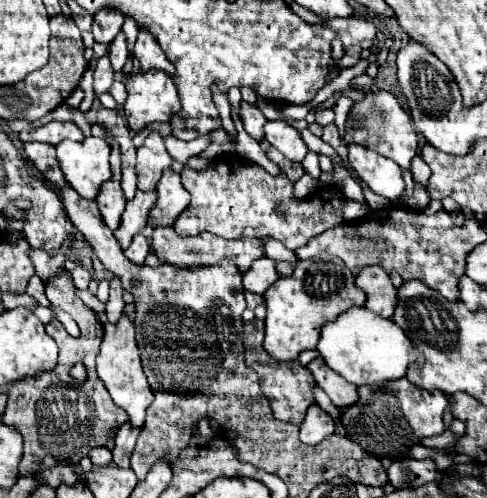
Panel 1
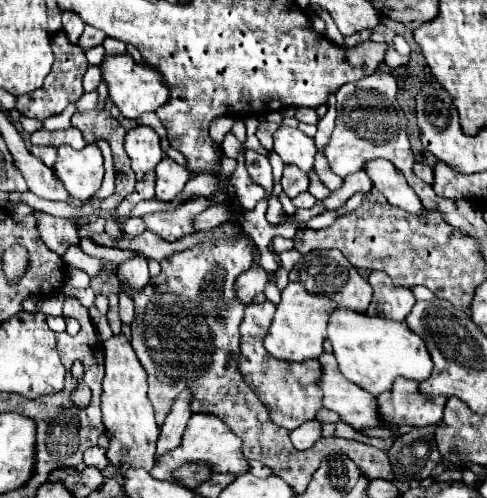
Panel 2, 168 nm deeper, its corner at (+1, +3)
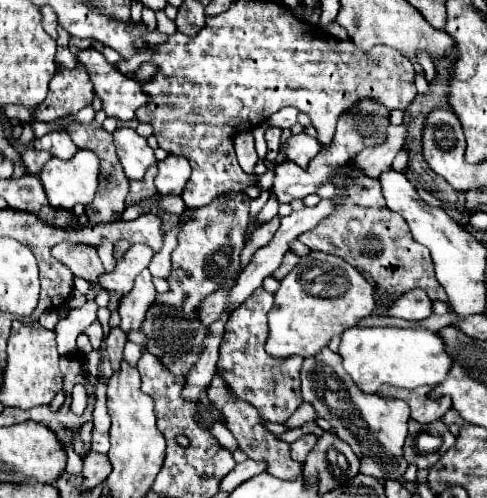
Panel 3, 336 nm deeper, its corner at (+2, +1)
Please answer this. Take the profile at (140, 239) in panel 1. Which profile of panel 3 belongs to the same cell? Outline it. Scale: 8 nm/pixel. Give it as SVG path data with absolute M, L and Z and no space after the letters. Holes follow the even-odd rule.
M144 269L134 283L134 289L130 295L124 295L118 307L120 313L120 329L128 335L130 331L140 331L144 323L146 309L156 301L156 289L152 283L152 275L148 269Z

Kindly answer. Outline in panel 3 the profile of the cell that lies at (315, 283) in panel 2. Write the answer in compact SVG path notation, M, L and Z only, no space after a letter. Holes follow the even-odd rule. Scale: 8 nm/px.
M310 253L300 259L274 293L274 307L268 313L270 337L266 351L272 357L314 357L334 335L356 327L374 309L374 287L344 259L326 253Z

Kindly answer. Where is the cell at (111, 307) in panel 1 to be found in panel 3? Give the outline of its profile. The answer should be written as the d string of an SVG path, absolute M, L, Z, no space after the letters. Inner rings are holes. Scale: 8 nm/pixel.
M114 327L110 333L108 333L108 339L106 339L106 351L110 355L110 365L112 369L120 369L120 363L124 359L124 343L126 343L126 335L122 335L122 331L118 331L118 327Z

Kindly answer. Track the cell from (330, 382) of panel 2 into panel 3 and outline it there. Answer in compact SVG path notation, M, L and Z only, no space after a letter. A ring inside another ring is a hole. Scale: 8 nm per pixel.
M324 351L316 357L306 357L302 363L302 399L312 403L316 413L330 421L334 433L346 441L360 459L360 473L378 481L404 481L408 461L402 457L404 439L408 435L408 405L398 399L370 395L352 383L340 359L330 365Z

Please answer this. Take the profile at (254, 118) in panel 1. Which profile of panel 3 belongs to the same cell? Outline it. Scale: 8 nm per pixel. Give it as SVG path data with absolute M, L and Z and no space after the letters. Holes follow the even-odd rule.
M268 129L266 131L266 141L268 141L268 155L266 159L268 161L274 161L276 155L278 155L278 147L280 147L280 135L282 135L282 129Z

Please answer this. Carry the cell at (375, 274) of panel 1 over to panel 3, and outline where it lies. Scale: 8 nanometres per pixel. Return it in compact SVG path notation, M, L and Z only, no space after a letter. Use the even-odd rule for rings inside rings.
M412 289L392 303L388 315L406 321L422 321L432 315L432 301L422 289Z

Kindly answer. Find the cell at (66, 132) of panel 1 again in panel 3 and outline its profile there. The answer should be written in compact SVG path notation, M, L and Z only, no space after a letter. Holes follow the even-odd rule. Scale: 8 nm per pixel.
M52 131L40 139L34 139L34 149L48 151L52 157L58 157L58 159L70 159L78 151L78 147L74 147L66 131Z

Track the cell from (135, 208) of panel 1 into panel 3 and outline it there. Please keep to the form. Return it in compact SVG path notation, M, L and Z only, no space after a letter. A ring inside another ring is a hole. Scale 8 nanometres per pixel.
M152 165L150 169L146 171L146 179L130 181L130 193L128 193L126 205L132 205L132 203L136 203L136 201L142 201L142 199L148 199L148 197L154 197L154 195L156 195L154 179L157 173L157 166Z

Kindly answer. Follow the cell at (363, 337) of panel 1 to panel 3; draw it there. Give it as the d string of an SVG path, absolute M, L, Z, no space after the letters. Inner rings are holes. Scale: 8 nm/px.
M352 327L342 333L342 343L340 343L338 353L344 359L344 369L350 373L354 383L366 393L378 393L380 385L384 385L384 383L402 387L402 389L416 389L422 385L434 387L444 381L444 377L448 375L448 371L454 363L454 359L446 351L446 345L440 339L440 335L436 331L430 331L424 327L406 327L406 329L402 329L402 327Z

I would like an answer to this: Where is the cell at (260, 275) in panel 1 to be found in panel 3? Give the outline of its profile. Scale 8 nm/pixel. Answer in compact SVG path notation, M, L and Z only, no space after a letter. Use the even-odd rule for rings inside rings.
M216 291L216 293L208 295L204 301L200 301L200 305L196 309L196 315L206 327L210 323L214 323L214 319L218 319L218 315L222 313L222 307L224 307L224 301L226 301L228 293L230 291Z

